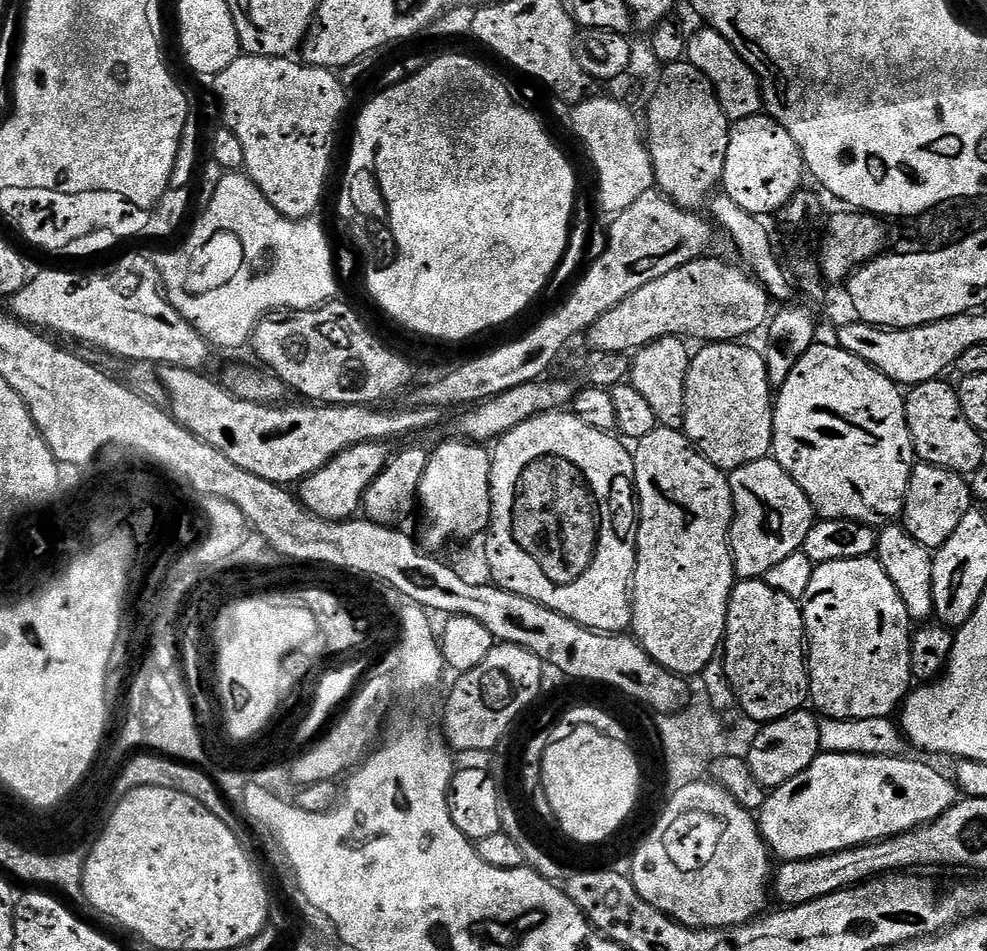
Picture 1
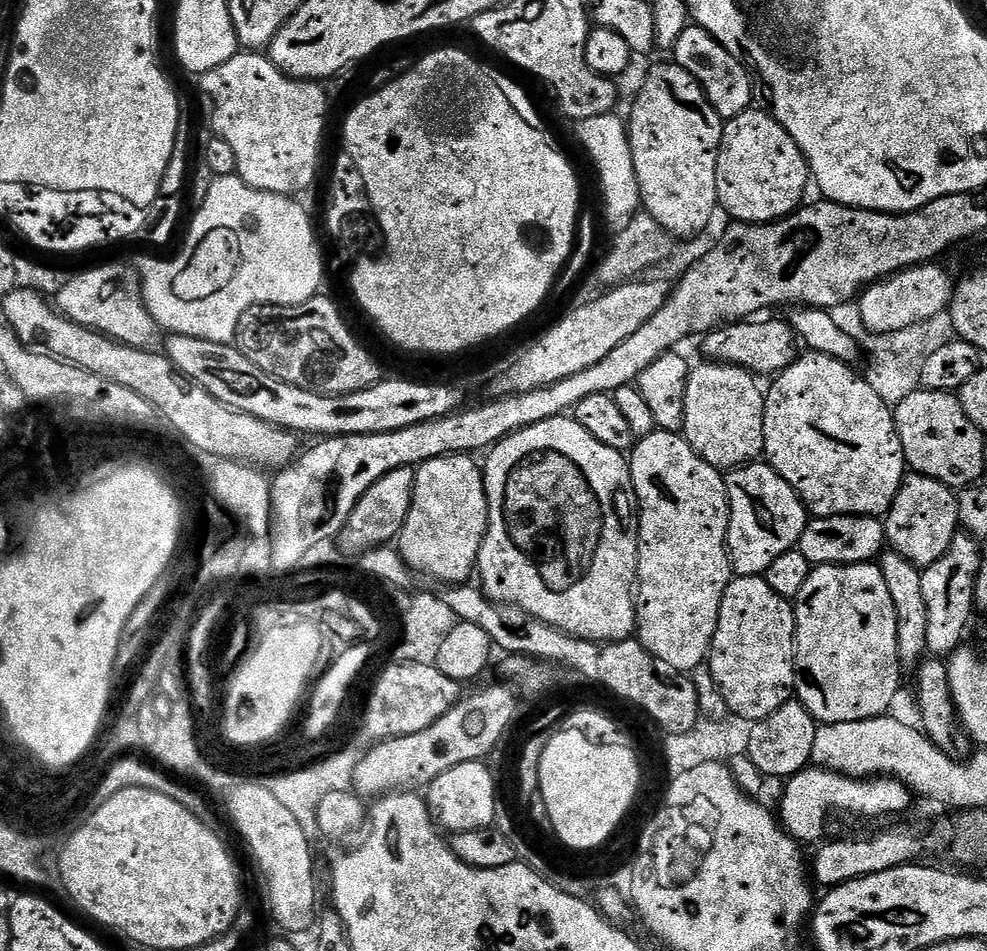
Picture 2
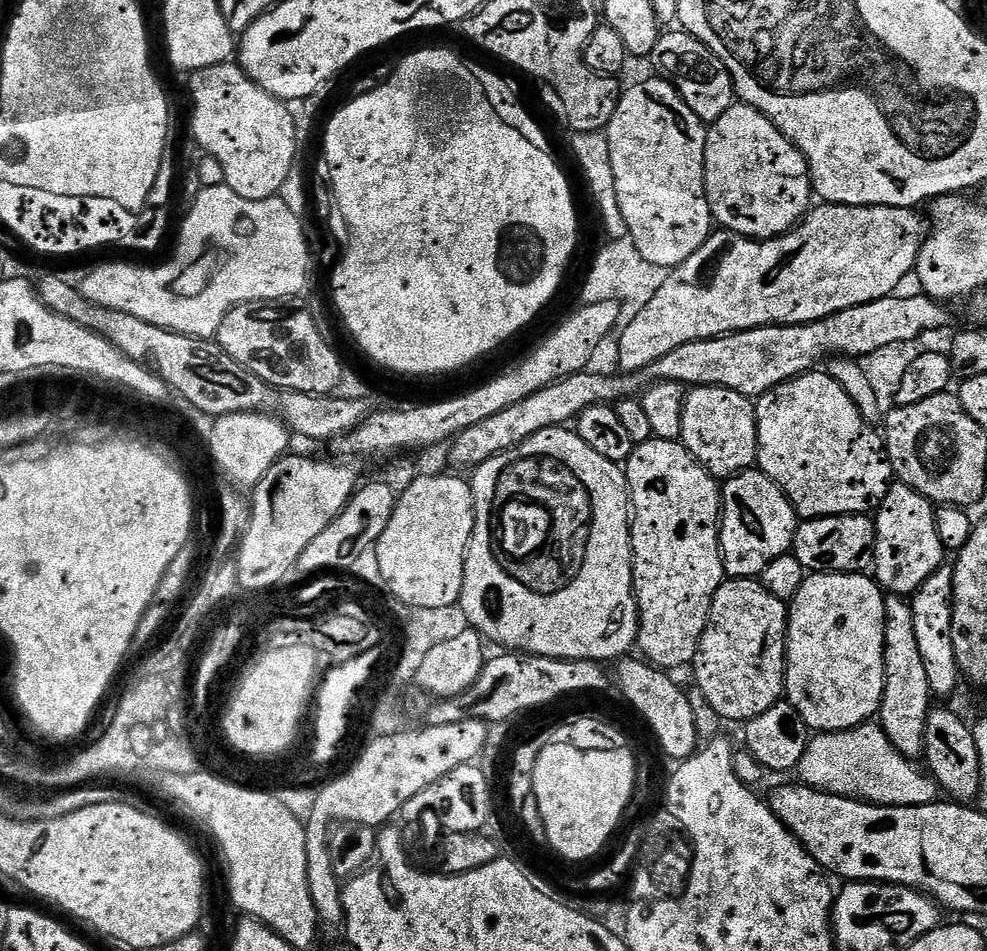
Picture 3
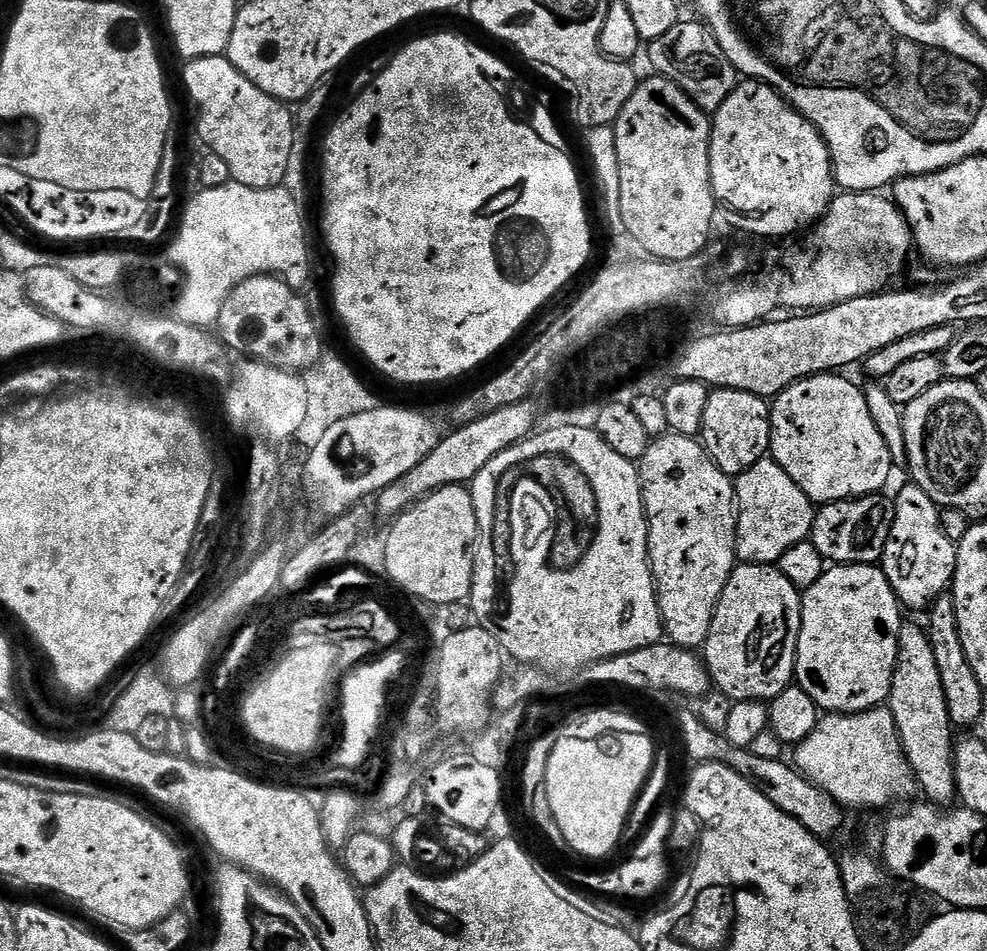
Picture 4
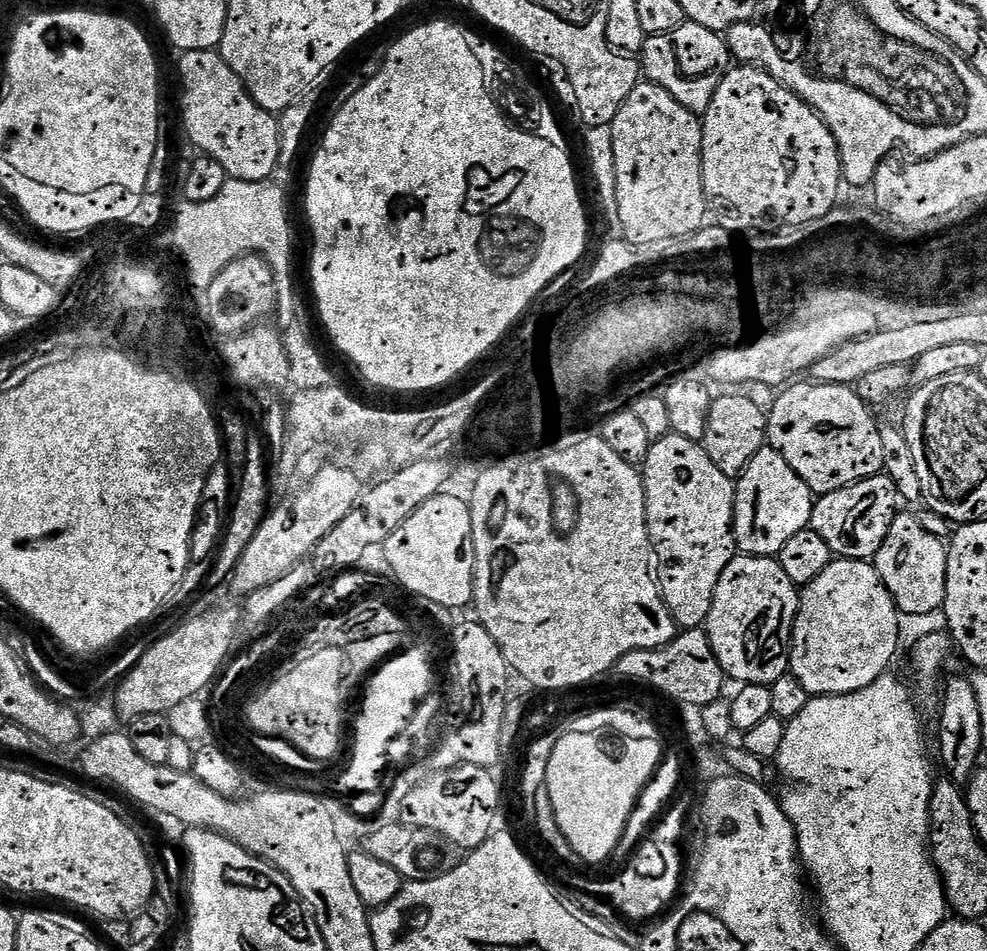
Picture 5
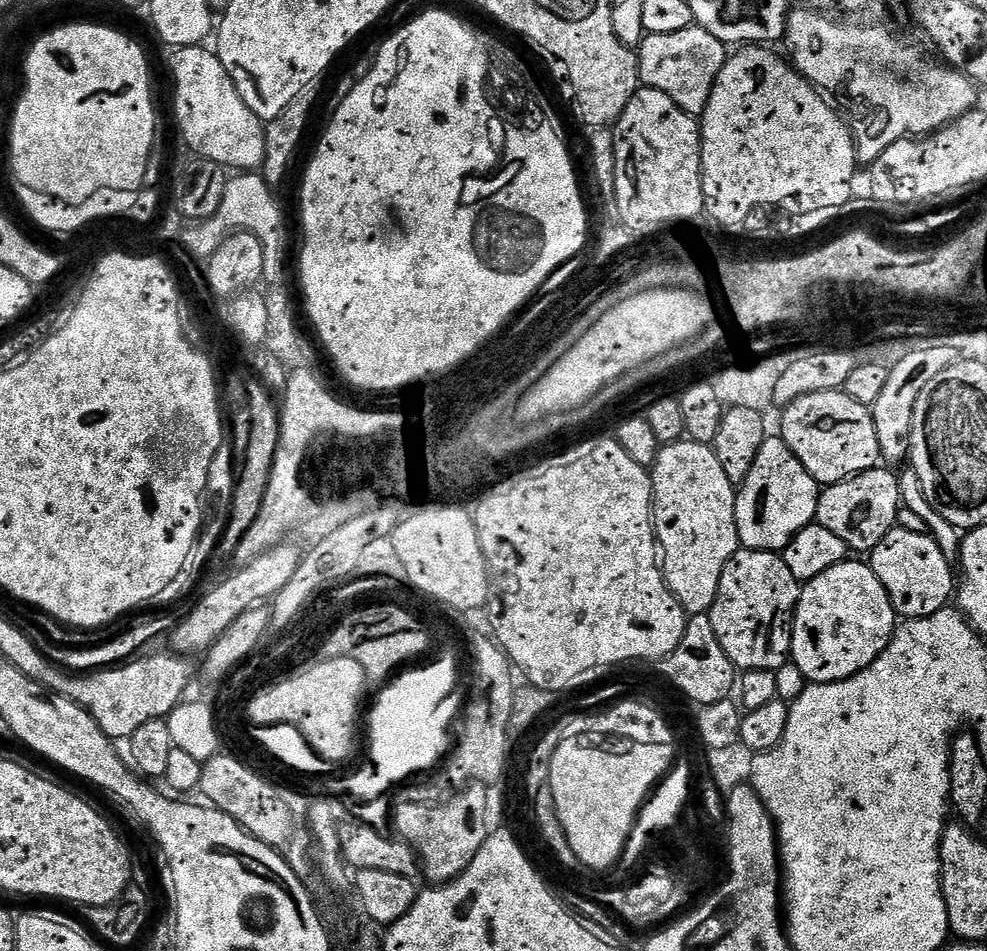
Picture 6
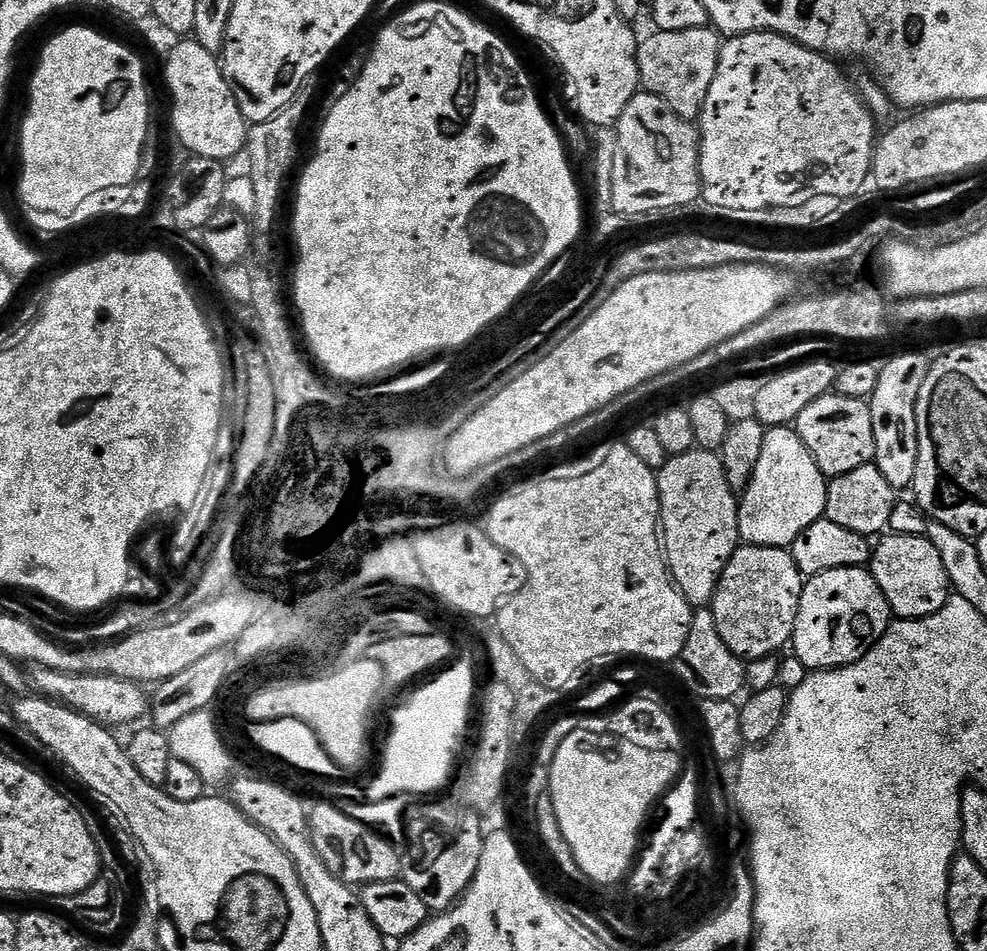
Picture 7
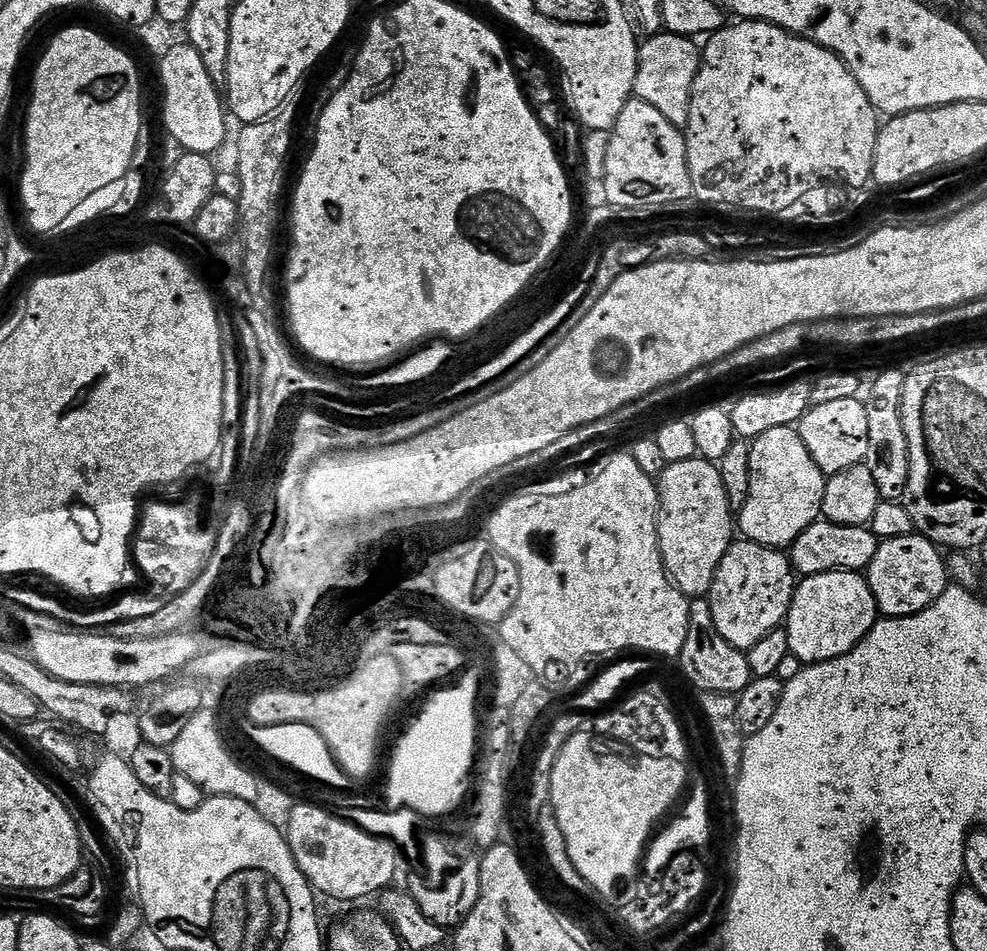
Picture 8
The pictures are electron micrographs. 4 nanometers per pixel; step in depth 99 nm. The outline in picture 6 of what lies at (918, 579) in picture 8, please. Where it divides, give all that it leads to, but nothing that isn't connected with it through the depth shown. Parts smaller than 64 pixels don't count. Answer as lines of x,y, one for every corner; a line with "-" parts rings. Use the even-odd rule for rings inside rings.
891,528
870,553
870,567
882,582
897,617
919,620
935,617
938,610
949,607
954,596
953,565
943,556
938,542
927,531
914,534
914,530

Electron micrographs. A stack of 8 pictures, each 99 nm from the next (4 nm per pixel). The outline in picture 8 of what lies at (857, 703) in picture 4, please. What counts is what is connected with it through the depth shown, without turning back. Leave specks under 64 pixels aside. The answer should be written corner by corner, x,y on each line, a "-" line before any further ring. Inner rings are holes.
827,572
805,576
796,585
786,621
790,653
804,666
833,660
854,650
877,619
876,599
861,573

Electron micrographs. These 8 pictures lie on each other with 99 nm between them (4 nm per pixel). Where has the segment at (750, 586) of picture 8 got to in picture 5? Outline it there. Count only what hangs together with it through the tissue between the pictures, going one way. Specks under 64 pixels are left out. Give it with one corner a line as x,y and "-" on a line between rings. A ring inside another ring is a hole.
747,557
744,563
748,564
730,563
726,570
722,570
722,578
718,578
718,586
714,590
714,602
710,606
706,631
729,681
737,680
735,683
740,686
746,684
770,686
790,672
792,631
796,621
795,614
800,605
800,592
798,586
790,582
790,577
785,572
777,570
773,565
772,569
768,565
771,563
762,563
761,557

